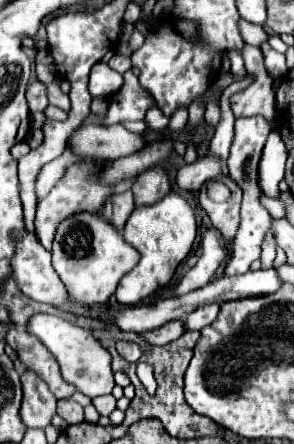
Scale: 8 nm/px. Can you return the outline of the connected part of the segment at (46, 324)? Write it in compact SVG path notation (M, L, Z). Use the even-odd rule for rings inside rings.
M47 313L33 315L27 321L25 331L35 335L53 353L53 357L57 359L57 363L61 367L63 379L69 385L73 385L77 391L81 391L89 399L111 393L111 389L115 387L113 371L111 371L111 353L91 335L91 331L87 331L87 329L83 329L63 317L47 315Z

